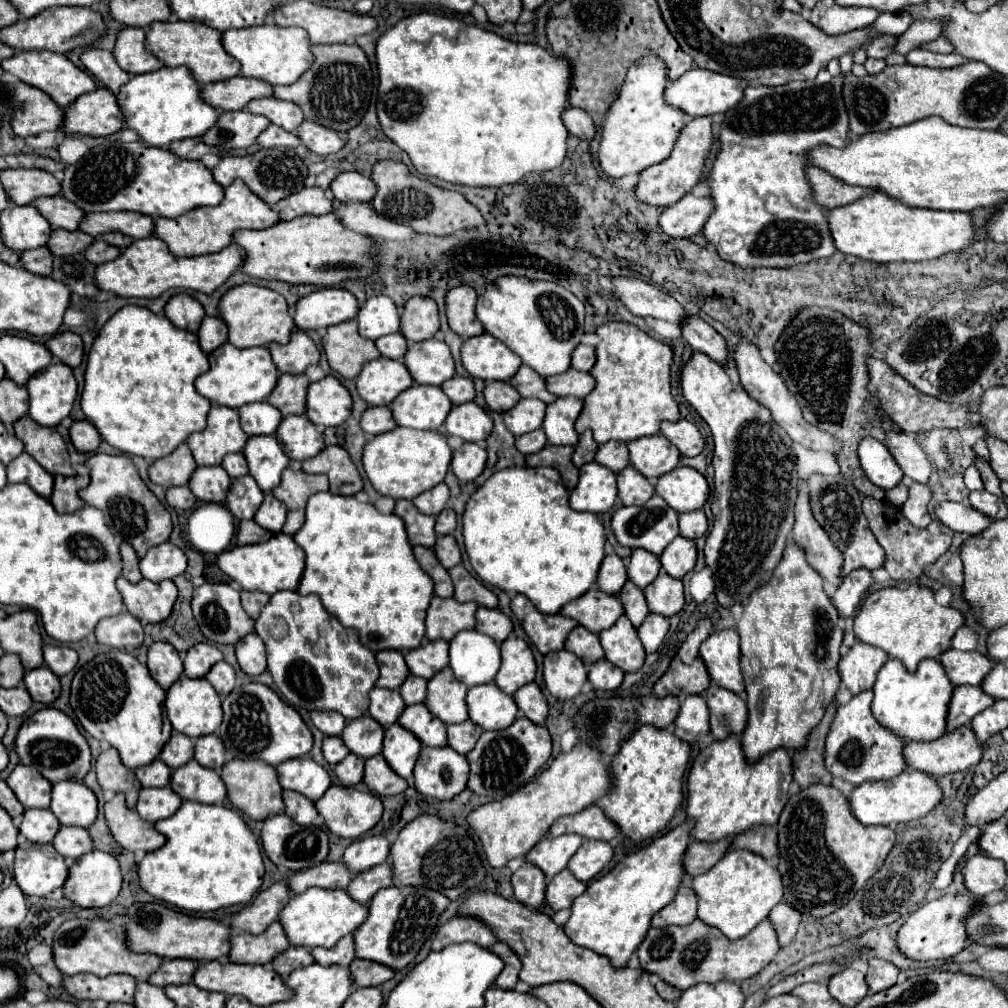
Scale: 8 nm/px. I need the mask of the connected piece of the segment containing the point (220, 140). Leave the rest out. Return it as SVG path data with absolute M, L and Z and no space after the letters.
M248 110L222 112L212 128L208 128L200 140L208 146L216 146L218 150L230 148L248 148L256 144L260 132L268 126L264 116L256 116Z

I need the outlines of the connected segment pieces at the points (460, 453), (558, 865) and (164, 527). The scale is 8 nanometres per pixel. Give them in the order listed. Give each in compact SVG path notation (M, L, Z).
M466 442L462 444L458 450L454 450L452 456L452 470L456 474L456 478L460 478L462 482L472 482L476 480L486 466L486 448Z
M560 836L560 838L552 838L552 840L542 838L526 854L526 862L540 868L546 878L552 878L566 868L568 860L574 856L574 852L580 848L580 844L582 844L580 836Z
M94 454L92 458L88 458L86 462L90 466L90 484L80 490L80 498L90 504L96 506L104 512L106 524L108 528L122 536L120 544L120 554L122 554L122 562L124 562L124 578L130 582L140 582L142 574L138 570L138 562L142 556L146 556L146 552L152 546L158 546L162 542L166 542L172 534L172 518L170 512L160 504L160 500L148 490L148 486L142 482L142 478L136 472L134 462L128 456L110 456L110 454Z

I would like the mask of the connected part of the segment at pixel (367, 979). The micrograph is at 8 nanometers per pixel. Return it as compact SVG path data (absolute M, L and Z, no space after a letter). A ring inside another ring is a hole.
M354 958L348 970L354 980L354 986L358 986L358 988L380 986L396 974L396 972L388 972L388 968L380 968L378 964L372 964L372 962L360 960L360 958Z

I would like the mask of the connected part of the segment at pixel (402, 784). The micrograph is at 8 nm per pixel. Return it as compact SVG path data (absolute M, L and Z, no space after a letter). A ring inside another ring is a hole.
M376 754L366 760L366 772L364 772L364 784L370 788L372 794L378 796L390 796L400 794L408 788L408 782L400 778L384 760L382 754Z

